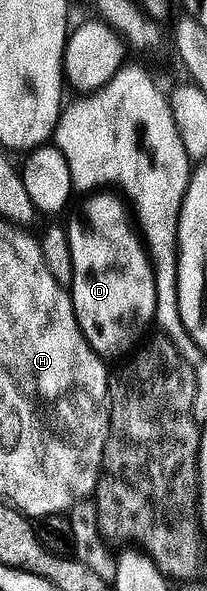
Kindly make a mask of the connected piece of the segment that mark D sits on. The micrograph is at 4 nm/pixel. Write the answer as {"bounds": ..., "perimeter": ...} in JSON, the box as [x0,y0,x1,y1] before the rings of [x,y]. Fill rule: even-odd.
{"bounds":[67,193,157,356],"perimeter":[[[93,193],[88,199],[89,204],[78,215],[70,214],[67,222],[71,261],[75,261],[71,288],[75,317],[83,337],[98,355],[128,356],[142,342],[141,334],[154,326],[157,274],[153,272],[153,262],[149,260],[140,234],[131,226],[131,215],[122,196]]]}

